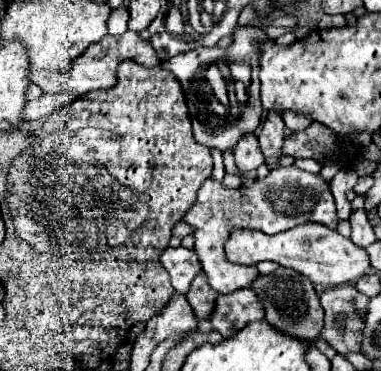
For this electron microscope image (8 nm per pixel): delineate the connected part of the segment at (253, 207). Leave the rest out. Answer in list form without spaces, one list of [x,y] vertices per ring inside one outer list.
[[[281,167],[271,171],[265,179],[259,179],[249,189],[225,189],[221,183],[207,179],[205,185],[199,189],[197,203],[189,209],[183,221],[195,227],[193,249],[201,259],[207,283],[211,285],[211,289],[223,295],[241,287],[251,287],[253,279],[257,277],[255,267],[233,265],[225,259],[223,245],[233,229],[255,229],[263,231],[265,235],[281,233],[299,227],[301,223],[321,223],[329,229],[337,229],[339,217],[335,213],[335,199],[331,195],[329,183],[321,175],[313,175],[297,167]]]

